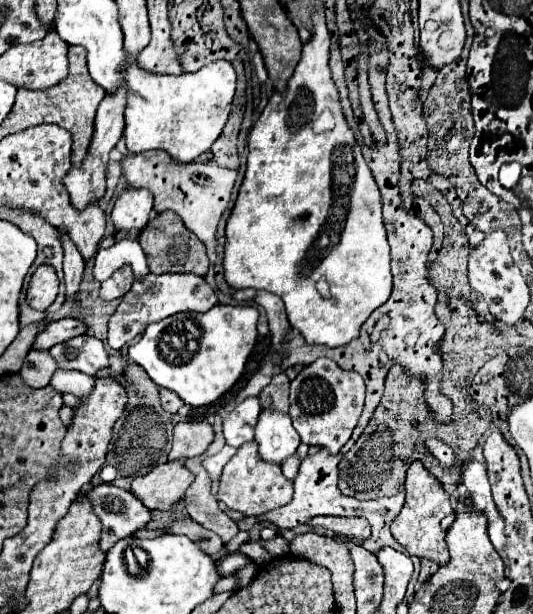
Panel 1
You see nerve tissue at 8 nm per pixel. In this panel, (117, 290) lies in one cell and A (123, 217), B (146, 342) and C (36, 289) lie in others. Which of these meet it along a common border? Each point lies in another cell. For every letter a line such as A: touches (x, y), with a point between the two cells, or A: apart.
A: apart
B: apart
C: apart

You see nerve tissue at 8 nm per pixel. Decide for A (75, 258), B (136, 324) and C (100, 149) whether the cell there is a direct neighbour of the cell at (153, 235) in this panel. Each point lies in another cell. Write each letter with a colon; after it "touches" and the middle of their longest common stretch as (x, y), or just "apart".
A: apart
B: touches (178, 272)
C: apart

